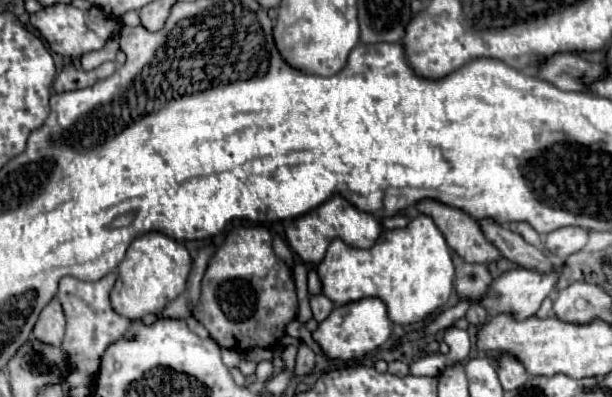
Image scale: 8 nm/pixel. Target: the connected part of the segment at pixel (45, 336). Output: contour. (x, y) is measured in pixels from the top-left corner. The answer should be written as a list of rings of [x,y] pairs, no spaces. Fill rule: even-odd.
[[[53,298],[41,312],[35,330],[33,330],[33,338],[41,340],[45,344],[57,344],[61,346],[63,342],[63,334],[65,334],[65,314],[63,308],[59,304],[57,298]]]

